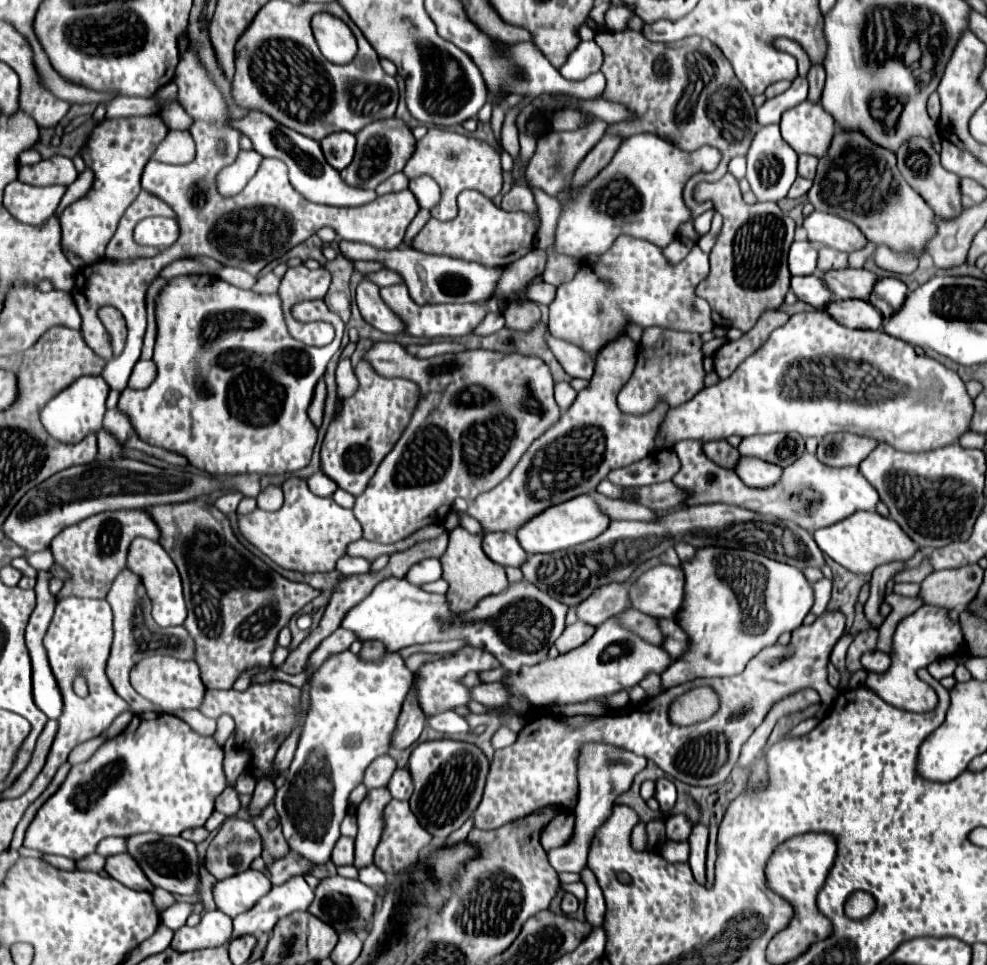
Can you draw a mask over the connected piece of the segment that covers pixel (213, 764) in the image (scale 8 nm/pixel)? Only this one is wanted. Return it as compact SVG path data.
M145 712L137 714L131 724L83 764L75 764L63 786L39 808L35 820L25 832L23 846L43 854L59 854L71 860L81 860L95 852L95 846L107 836L131 836L139 832L155 832L163 836L179 836L187 828L197 828L207 822L213 812L213 800L225 790L223 750L213 738L199 736L171 714Z

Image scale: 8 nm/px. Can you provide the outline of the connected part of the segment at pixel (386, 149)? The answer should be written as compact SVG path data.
M395 116L387 118L387 120L371 122L371 124L367 124L367 128L359 130L355 136L357 136L355 160L341 172L341 178L349 186L355 186L355 188L375 190L383 180L393 176L395 172L401 172L415 150L415 138L413 138L411 130L405 126L403 120L399 120Z

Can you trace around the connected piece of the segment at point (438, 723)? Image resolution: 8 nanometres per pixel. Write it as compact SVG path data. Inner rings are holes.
M453 710L451 712L441 712L439 716L431 716L431 720L427 720L429 726L437 732L443 732L443 734L459 734L459 732L467 732L469 726L465 722L465 718L461 718L459 714L455 714Z

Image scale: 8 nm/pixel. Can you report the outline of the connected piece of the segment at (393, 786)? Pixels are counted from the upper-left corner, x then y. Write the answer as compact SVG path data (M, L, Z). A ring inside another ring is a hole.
M397 768L395 774L389 780L391 796L397 800L409 800L411 792L413 792L413 780L411 780L411 772L409 768Z

